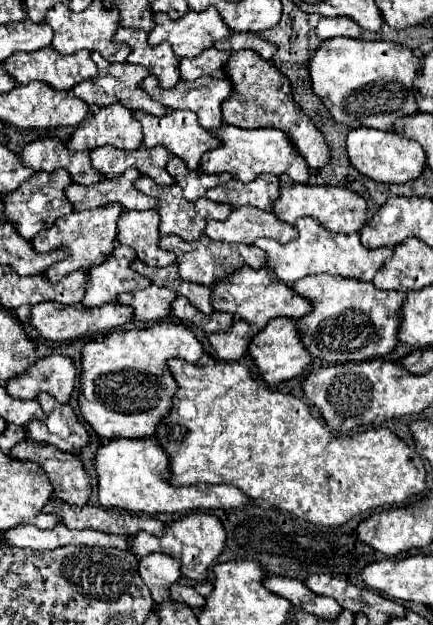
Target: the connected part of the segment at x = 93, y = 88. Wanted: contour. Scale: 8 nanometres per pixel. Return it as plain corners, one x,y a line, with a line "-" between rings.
91,52
91,58
93,62
97,64
99,72
93,80
85,80
81,84
77,84
73,88
73,94
81,100
85,100
87,104
95,104
95,106
111,106
111,104
123,104
131,110
143,110
143,112
149,112
153,116
161,116
161,114
167,114
167,108
163,104
157,104
153,98
147,96
147,92
141,88
141,80
145,80
149,76
149,70
147,68
141,68
137,64
129,64
129,62
123,62
123,64
109,64
99,52

